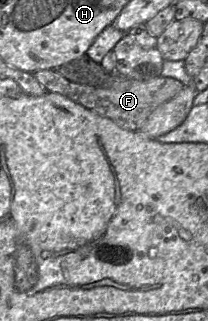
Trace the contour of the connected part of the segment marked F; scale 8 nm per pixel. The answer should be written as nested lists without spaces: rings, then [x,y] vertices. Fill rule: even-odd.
[[[41,70],[33,75],[47,91],[61,94],[130,131],[138,131],[158,106],[175,97],[184,87],[179,80],[163,76],[138,81],[112,73],[105,86],[91,87],[73,83],[56,70]]]

